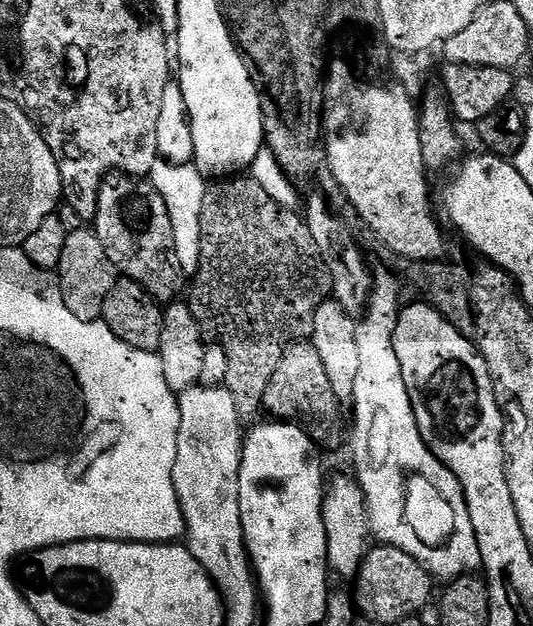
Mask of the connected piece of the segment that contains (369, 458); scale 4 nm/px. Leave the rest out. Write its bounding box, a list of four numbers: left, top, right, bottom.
[349,269,482,580]

